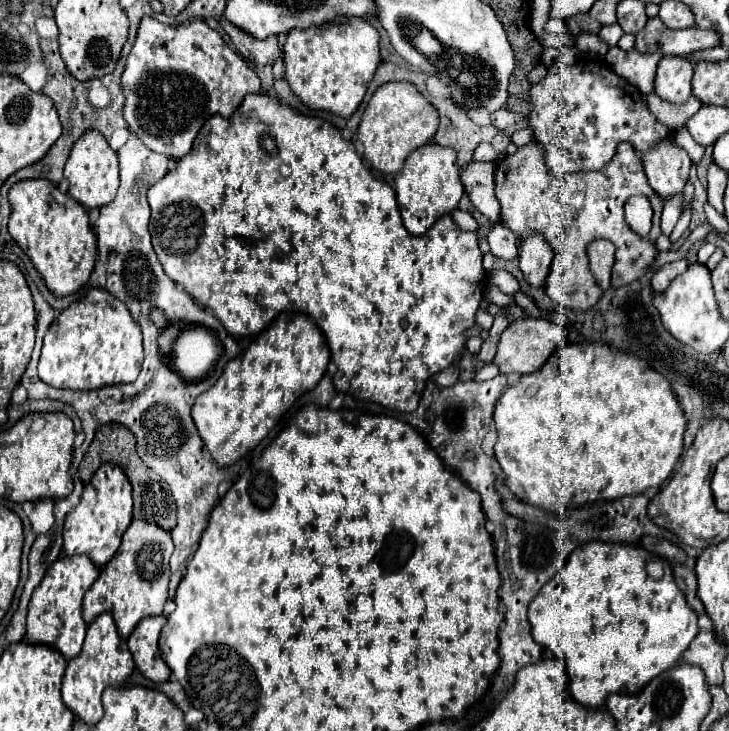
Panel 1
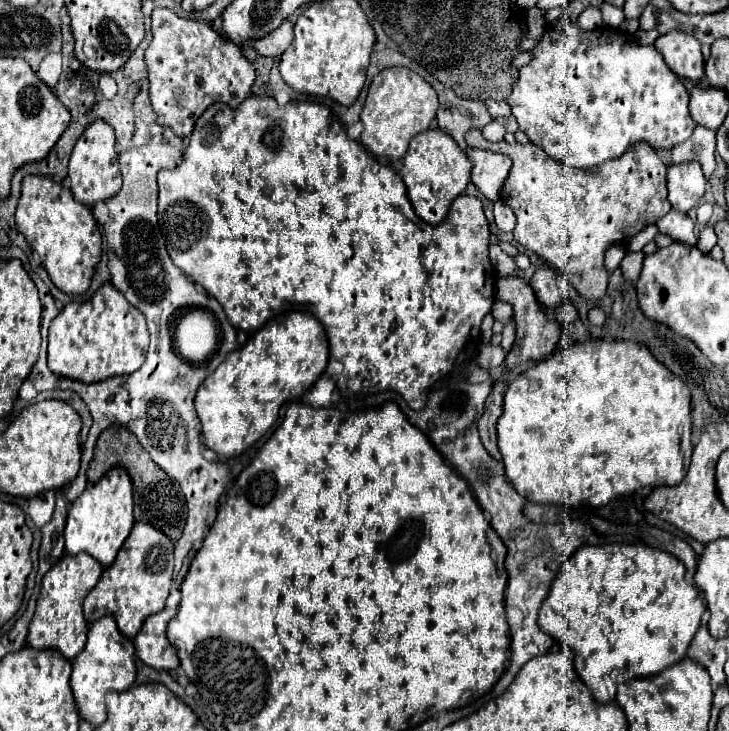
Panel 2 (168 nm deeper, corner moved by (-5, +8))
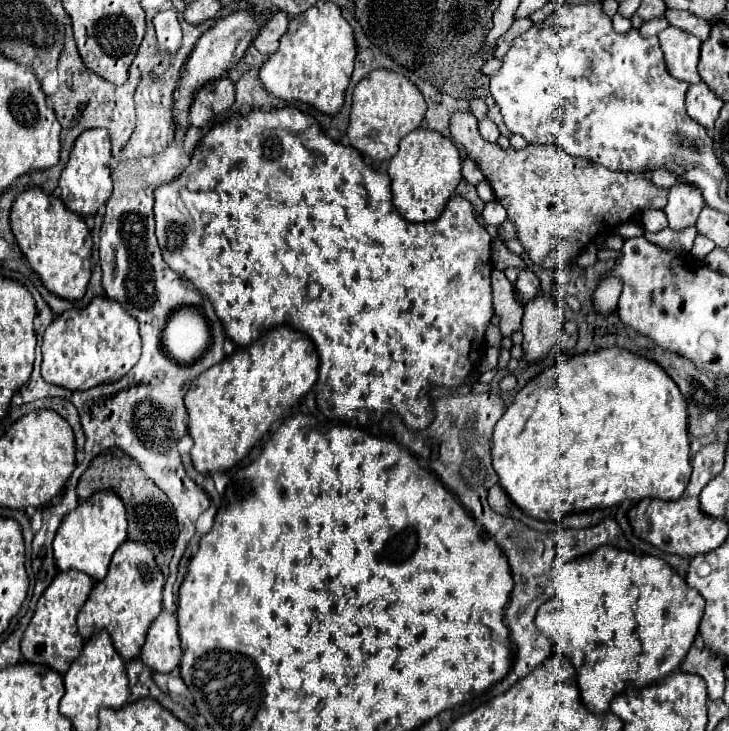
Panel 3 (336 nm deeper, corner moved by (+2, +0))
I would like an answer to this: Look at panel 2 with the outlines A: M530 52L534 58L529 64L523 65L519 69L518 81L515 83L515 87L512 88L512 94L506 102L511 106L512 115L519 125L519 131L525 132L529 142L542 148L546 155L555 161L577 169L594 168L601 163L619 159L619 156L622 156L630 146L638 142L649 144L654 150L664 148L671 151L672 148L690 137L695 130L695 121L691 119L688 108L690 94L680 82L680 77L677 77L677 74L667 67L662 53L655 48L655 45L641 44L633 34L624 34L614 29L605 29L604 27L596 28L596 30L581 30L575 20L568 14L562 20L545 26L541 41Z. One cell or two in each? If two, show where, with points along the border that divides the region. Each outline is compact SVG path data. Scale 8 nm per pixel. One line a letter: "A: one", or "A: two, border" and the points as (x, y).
A: one

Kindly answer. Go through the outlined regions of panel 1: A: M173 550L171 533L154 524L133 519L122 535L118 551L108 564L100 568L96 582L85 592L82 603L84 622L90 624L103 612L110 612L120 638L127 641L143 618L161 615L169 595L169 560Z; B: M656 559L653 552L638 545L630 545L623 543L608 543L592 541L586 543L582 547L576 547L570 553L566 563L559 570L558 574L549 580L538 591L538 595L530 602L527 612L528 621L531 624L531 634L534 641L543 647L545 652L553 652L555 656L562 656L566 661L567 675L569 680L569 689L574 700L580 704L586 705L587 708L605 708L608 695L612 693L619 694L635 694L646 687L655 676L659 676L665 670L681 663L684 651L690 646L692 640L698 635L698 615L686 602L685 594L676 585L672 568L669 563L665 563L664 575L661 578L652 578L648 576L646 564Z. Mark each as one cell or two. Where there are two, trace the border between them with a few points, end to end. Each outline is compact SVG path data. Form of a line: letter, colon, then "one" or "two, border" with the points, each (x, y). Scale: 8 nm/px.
A: one
B: one

